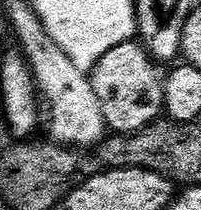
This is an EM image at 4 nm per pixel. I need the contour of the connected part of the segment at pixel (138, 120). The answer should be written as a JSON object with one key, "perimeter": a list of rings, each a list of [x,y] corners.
{"perimeter":[[[140,42],[115,45],[94,65],[91,78],[95,97],[103,109],[106,128],[113,133],[132,133],[162,118],[165,89],[162,76],[157,76],[158,64]]]}

